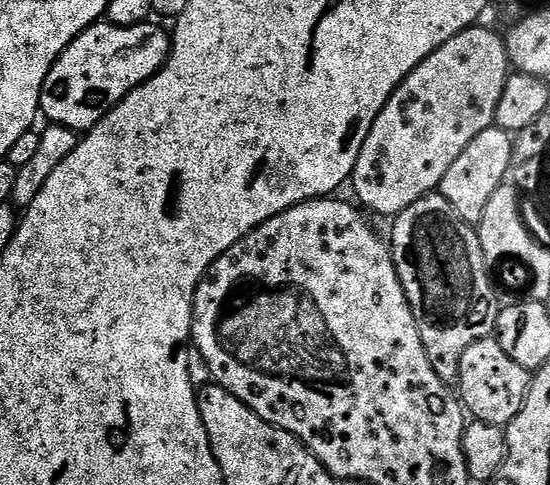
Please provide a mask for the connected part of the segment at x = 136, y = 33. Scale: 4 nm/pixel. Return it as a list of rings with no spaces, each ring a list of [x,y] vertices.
[[[97,22],[79,36],[54,62],[46,82],[42,86],[40,110],[48,124],[61,124],[77,134],[89,132],[126,94],[133,92],[139,84],[151,78],[163,68],[172,50],[172,37],[169,29],[159,28],[155,22],[119,28],[107,22]]]

